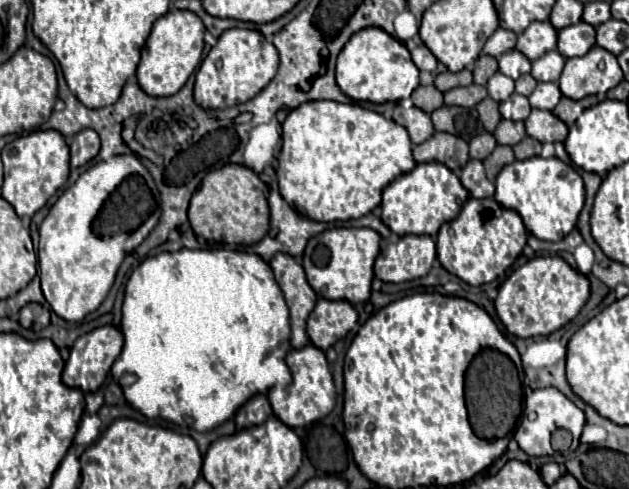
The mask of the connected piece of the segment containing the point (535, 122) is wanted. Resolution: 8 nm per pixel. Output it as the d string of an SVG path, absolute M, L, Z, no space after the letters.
M531 110L529 118L525 120L525 130L541 144L563 142L567 138L567 124L553 116L549 110Z

